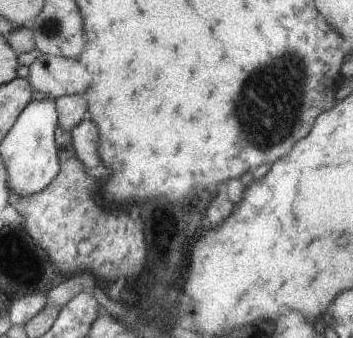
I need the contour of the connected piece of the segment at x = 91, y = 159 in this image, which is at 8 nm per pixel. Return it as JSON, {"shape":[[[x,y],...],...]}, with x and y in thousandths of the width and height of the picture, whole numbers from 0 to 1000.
{"shape":[[[238,352],[218,376],[204,382],[201,393],[215,462],[238,482],[241,494],[286,488],[286,470],[275,464],[280,388],[266,358]]]}

